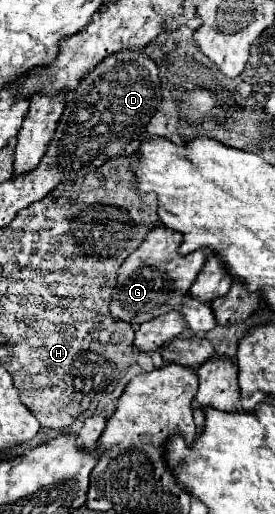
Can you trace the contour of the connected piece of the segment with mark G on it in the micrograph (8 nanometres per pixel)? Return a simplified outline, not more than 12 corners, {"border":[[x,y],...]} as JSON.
{"border":[[148,232],[120,266],[110,314],[142,324],[182,304],[206,252]]}

